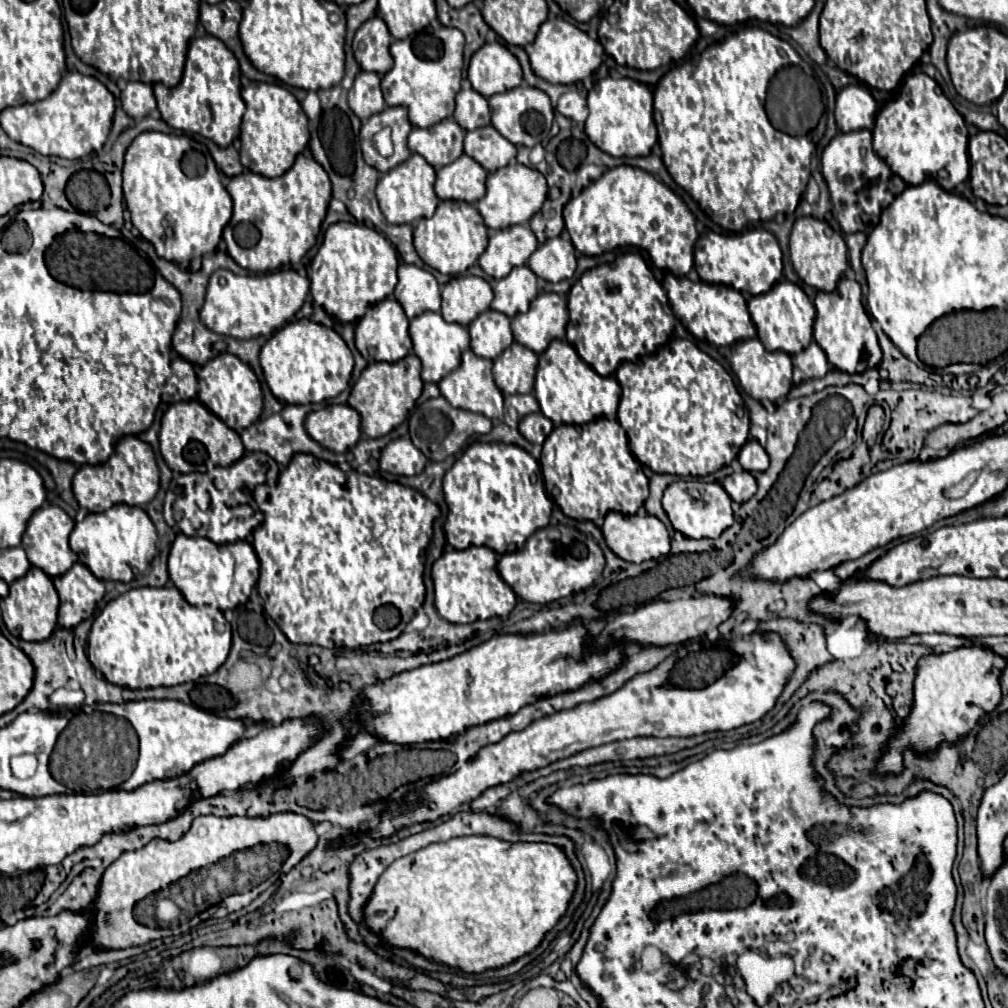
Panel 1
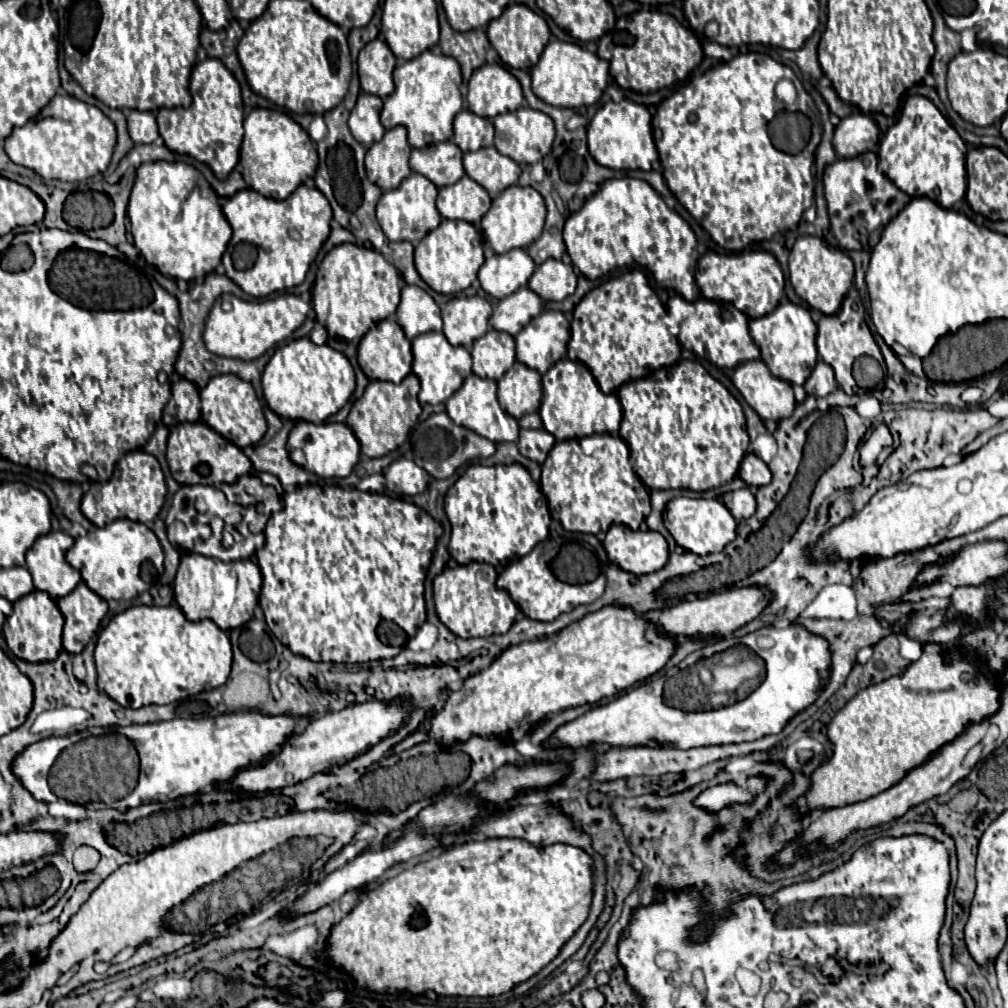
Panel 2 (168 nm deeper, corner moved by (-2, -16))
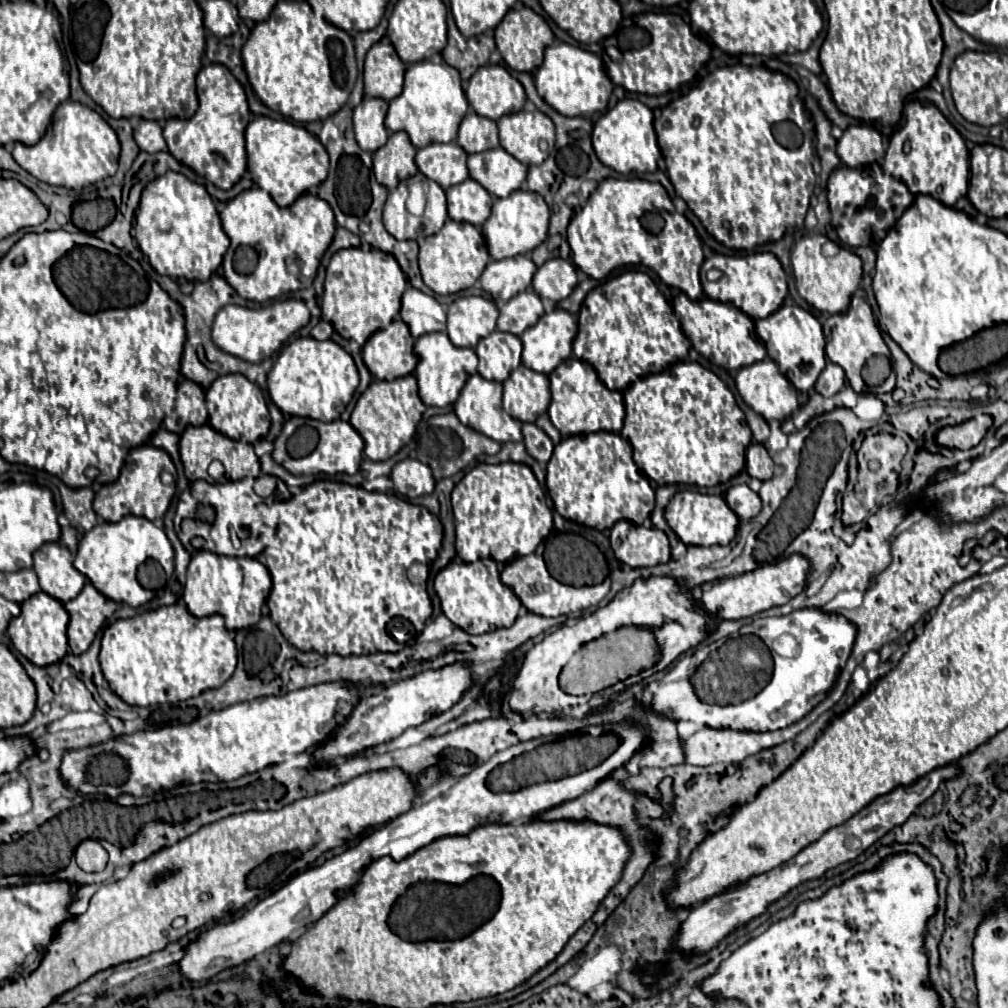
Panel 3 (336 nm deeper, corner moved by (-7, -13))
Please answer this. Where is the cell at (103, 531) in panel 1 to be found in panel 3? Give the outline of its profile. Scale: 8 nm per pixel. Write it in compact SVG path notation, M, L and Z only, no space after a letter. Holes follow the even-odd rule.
M126 515L118 523L100 523L88 533L78 543L78 553L74 557L74 567L90 579L90 583L106 597L110 597L116 603L126 603L130 607L140 607L148 601L154 599L154 593L144 589L136 581L136 569L140 563L146 559L154 559L162 565L168 575L174 571L174 549L166 537L166 533L156 527L152 521L146 517L136 517L136 515Z

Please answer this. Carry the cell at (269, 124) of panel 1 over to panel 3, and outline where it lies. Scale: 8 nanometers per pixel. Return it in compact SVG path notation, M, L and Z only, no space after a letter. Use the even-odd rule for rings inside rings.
M254 117L246 127L248 171L252 181L270 193L280 207L290 207L300 195L320 185L328 177L328 153L324 145L304 127L270 117Z

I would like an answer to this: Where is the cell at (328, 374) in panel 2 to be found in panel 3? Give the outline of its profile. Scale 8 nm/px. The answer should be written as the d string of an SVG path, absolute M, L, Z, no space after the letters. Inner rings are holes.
M298 337L288 343L272 371L268 373L268 391L282 413L334 421L342 415L358 387L358 369L354 359L334 341L318 341L314 337Z

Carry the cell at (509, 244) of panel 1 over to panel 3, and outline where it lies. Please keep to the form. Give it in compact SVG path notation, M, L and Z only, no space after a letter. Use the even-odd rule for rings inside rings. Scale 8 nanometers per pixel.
M516 255L500 261L490 261L480 275L480 283L492 299L508 301L530 285L534 271L536 265L526 255Z

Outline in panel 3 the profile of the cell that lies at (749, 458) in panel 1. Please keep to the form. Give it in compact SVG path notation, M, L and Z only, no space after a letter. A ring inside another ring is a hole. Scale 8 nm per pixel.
M752 443L746 449L746 469L750 477L766 481L774 473L774 461L762 443Z

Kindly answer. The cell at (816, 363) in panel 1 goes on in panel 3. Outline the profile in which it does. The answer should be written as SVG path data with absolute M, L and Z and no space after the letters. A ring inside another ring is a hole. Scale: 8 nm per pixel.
M828 363L816 381L816 391L824 397L832 397L834 393L838 393L844 387L844 381L846 381L846 377L844 377L842 367Z

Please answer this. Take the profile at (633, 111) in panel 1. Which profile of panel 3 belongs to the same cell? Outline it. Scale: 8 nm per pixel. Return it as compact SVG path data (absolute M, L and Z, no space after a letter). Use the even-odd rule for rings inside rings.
M622 99L612 107L608 113L604 113L592 131L592 143L598 159L618 171L618 173L646 173L656 171L658 159L660 159L660 147L656 141L654 125L652 125L652 111L640 103L638 99Z

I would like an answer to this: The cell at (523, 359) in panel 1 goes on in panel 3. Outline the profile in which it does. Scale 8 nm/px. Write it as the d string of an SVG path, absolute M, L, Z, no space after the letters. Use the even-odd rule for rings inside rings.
M524 365L504 381L504 409L518 421L534 423L550 405L550 381Z

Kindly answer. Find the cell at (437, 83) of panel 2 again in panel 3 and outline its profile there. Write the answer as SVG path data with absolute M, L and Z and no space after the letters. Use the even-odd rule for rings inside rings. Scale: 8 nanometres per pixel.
M420 61L412 63L406 71L404 91L390 101L386 115L388 131L406 131L416 149L430 143L452 143L458 137L458 127L468 111L468 101L462 91L460 73L446 63Z

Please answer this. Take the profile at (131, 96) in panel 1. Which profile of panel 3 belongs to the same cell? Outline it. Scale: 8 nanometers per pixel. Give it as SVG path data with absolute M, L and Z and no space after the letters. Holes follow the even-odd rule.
M140 119L134 125L134 139L138 147L146 153L158 153L166 149L166 141L162 137L162 127L156 121L146 121Z

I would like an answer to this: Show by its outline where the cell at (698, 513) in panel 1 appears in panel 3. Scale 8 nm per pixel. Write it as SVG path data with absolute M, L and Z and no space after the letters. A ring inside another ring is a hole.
M678 491L664 513L670 529L682 539L684 545L728 545L736 537L740 519L718 495L704 495L698 491Z

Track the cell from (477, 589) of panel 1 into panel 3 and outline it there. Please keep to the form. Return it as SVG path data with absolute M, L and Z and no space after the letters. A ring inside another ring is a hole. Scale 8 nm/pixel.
M474 561L474 563L450 563L434 579L434 591L440 597L444 615L460 629L470 635L490 633L498 627L510 627L516 621L520 601L516 593L502 585L496 561Z

